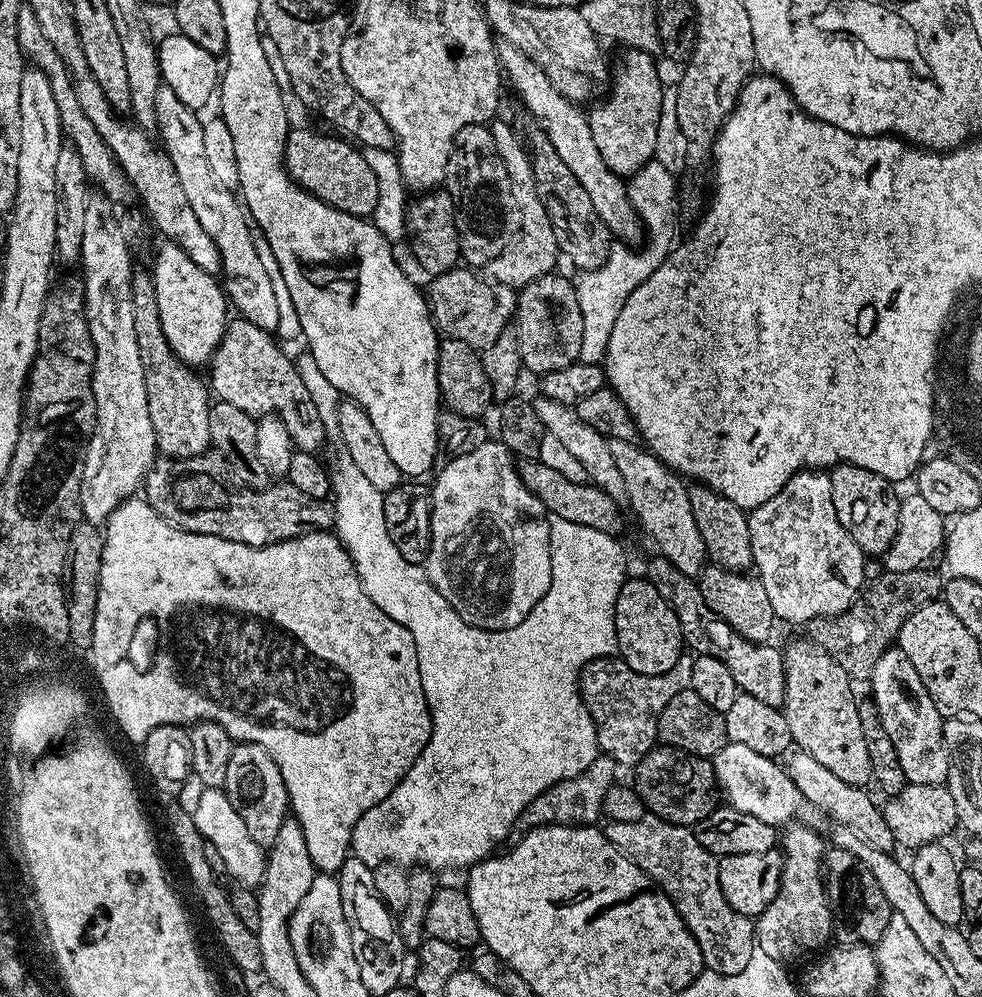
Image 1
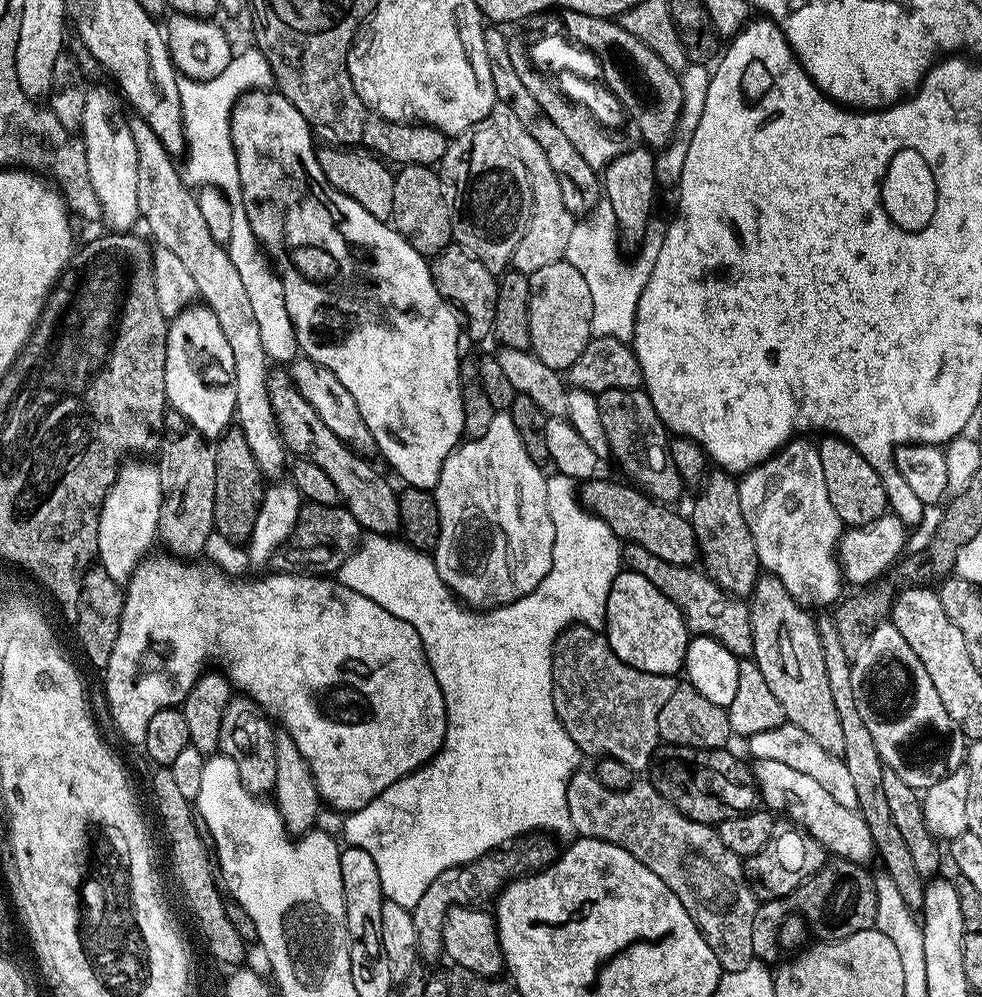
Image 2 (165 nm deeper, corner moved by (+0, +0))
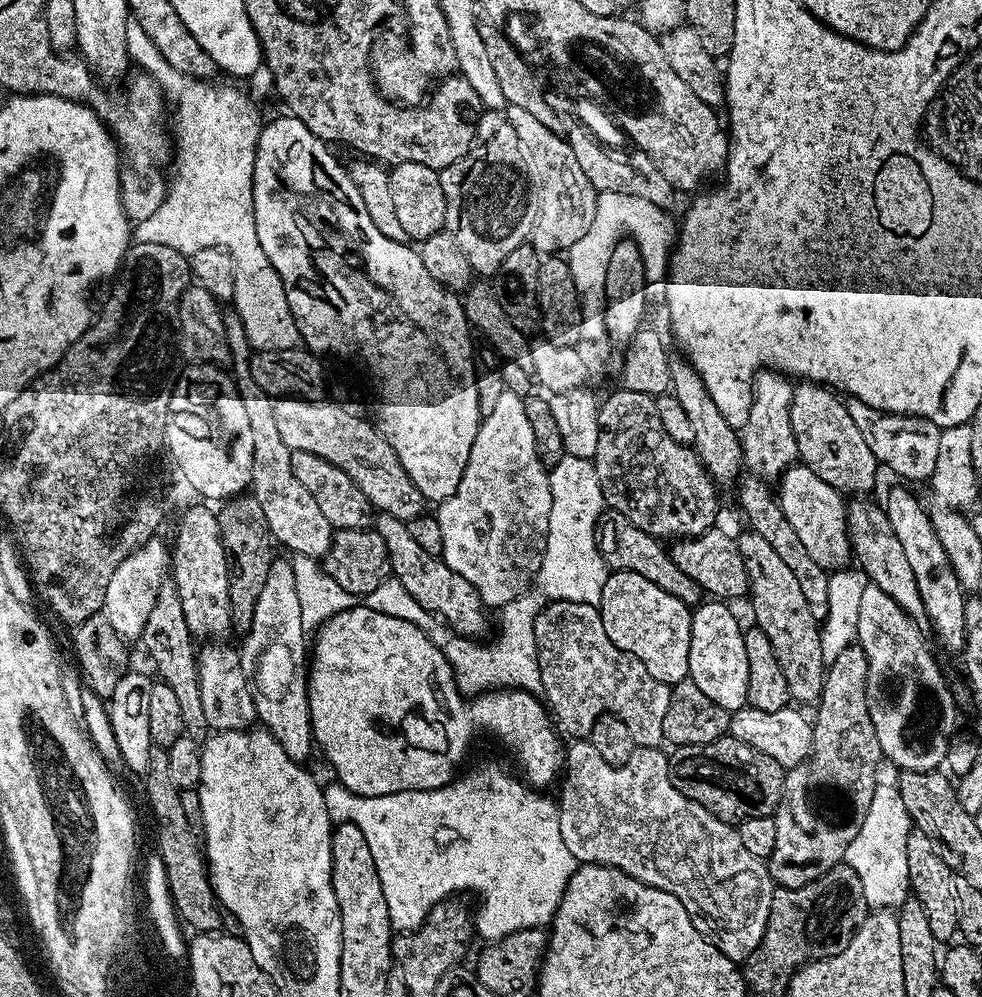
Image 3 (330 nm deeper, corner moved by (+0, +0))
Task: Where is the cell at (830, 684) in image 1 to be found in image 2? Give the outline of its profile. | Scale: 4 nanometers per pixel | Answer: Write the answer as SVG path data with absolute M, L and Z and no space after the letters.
M767 574L758 576L747 605L754 638L751 659L762 670L774 698L778 698L785 721L798 726L798 730L806 730L822 750L842 757L842 725L838 723L838 709L830 695L813 613L808 613L811 611L798 603L778 578Z

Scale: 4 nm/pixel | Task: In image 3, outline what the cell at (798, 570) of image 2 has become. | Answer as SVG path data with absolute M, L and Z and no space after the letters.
M760 369L752 380L752 405L750 418L746 418L739 433L743 463L749 473L761 478L780 478L798 460L798 442L794 438L794 426L790 426L791 381L772 369Z

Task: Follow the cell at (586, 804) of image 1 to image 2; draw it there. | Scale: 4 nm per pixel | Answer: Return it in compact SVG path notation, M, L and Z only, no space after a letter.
M539 831L527 833L511 845L509 850L497 850L487 852L478 858L474 858L468 864L459 864L450 870L442 870L438 878L426 886L422 898L410 909L414 918L414 931L418 934L419 959L428 964L432 964L436 959L441 959L444 943L442 942L442 922L444 915L454 906L484 906L495 901L500 891L512 880L520 876L526 876L533 872L540 871L541 868L548 867L557 855L558 848L552 845L553 837L548 834L541 834Z

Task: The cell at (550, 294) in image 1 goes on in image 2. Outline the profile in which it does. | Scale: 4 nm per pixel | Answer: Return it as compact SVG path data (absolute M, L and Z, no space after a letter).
M569 260L550 262L550 266L542 266L542 270L534 270L529 276L530 282L530 351L550 370L561 374L567 373L574 362L582 355L582 350L592 340L592 315L594 302L590 298L590 286L586 286L586 278L574 270Z

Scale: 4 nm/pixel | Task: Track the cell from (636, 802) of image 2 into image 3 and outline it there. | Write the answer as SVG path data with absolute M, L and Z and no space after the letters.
M576 738L569 744L572 745L569 748L567 745L562 756L562 779L559 781L561 784L556 817L558 818L558 826L562 830L562 842L566 842L566 847L570 850L570 854L574 854L577 862L580 864L605 864L630 874L630 878L634 878L638 882L674 894L674 898L678 898L678 902L682 902L682 906L686 906L686 914L690 914L690 922L694 922L698 934L705 936L717 950L726 954L726 958L743 962L750 954L754 954L754 950L758 946L758 942L762 942L762 934L766 930L774 885L772 875L768 873L767 863L754 858L754 854L747 852L746 846L742 846L739 831L729 821L719 820L714 814L710 814L710 810L706 810L706 806L698 806L698 802L686 798L686 794L682 794L682 790L678 790L672 785L672 779L668 773L668 756L660 748L638 746L630 754L630 758L626 758L626 762L622 762L622 766L610 766L610 762L602 762L598 750L594 750L594 746L587 738Z

